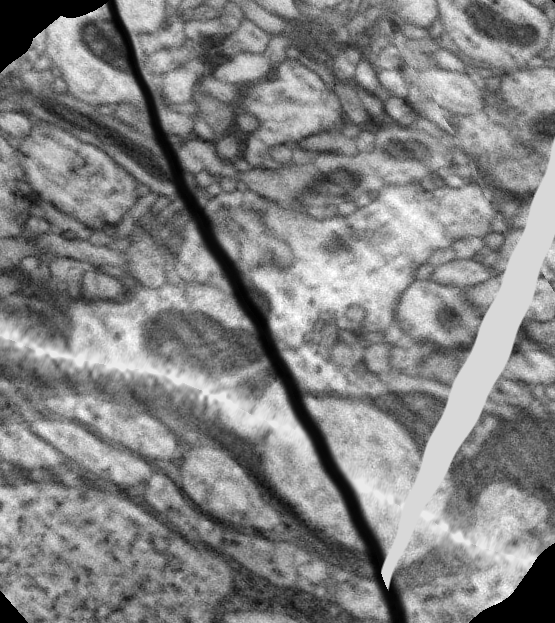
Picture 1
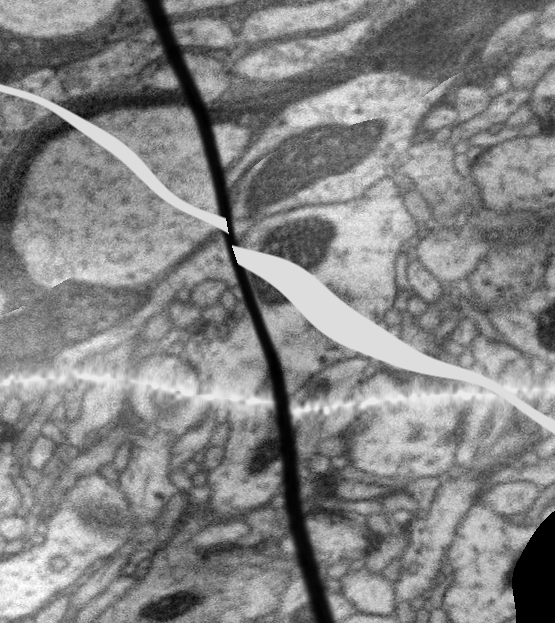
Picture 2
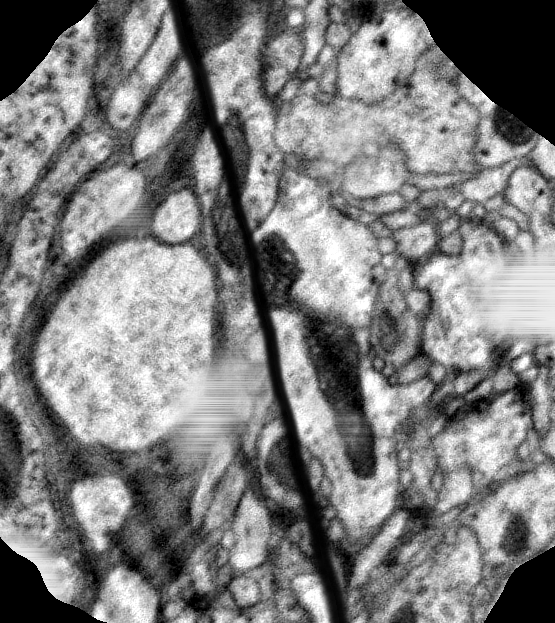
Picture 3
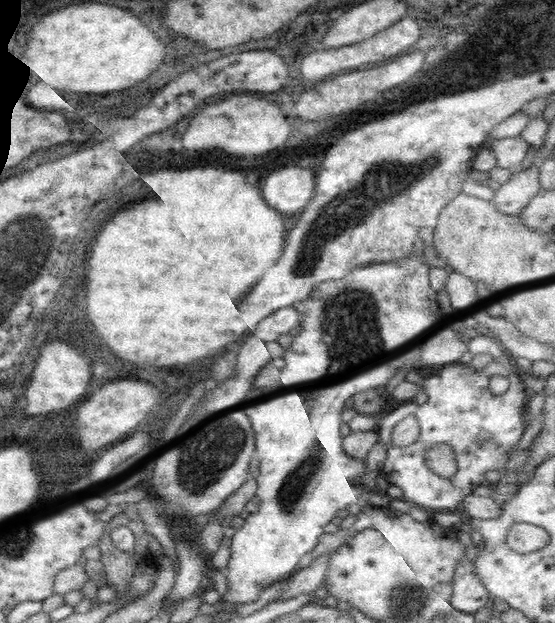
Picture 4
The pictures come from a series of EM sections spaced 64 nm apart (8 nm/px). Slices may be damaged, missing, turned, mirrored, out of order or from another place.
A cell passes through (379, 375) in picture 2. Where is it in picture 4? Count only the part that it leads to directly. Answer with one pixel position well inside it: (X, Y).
(480, 428)

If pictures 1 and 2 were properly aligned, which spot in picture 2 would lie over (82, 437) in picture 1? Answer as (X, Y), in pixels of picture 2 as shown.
(316, 21)

